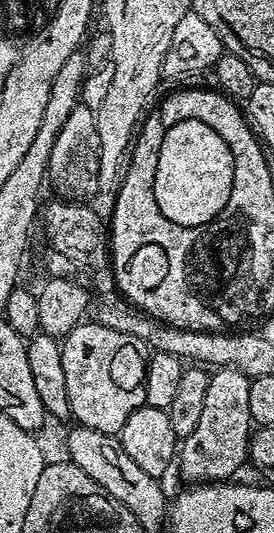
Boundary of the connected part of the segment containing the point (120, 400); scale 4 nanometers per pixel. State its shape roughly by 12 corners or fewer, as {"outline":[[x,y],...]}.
{"outline":[[97,324],[62,342],[73,421],[115,436],[146,405],[136,336]]}

